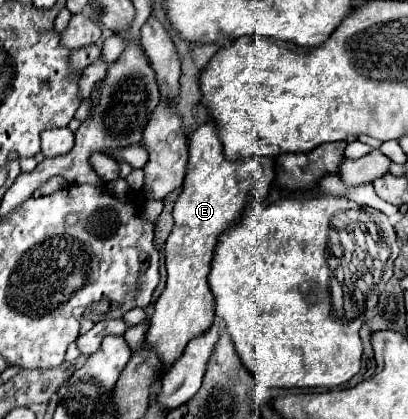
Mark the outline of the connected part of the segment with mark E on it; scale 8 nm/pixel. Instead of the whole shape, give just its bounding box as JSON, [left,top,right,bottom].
[145,119,273,367]

